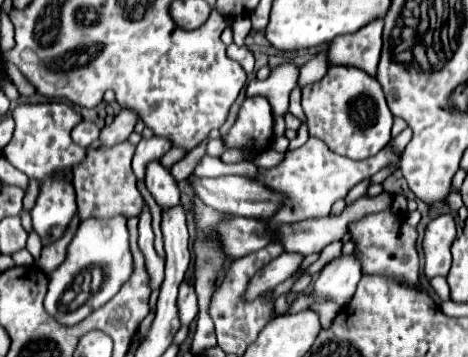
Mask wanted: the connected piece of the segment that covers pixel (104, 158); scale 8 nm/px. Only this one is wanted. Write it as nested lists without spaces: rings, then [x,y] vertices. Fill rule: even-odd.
[[[121,142],[117,148],[109,148],[109,152],[93,150],[89,148],[87,158],[73,168],[73,186],[77,192],[77,210],[81,220],[89,216],[117,216],[121,212],[123,216],[139,216],[143,208],[143,196],[137,190],[137,178],[131,170],[131,158],[135,152],[135,144],[131,142]]]

